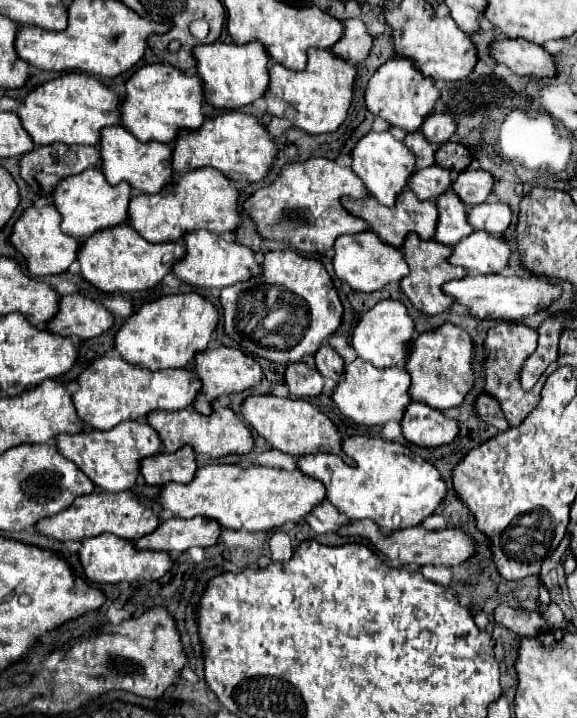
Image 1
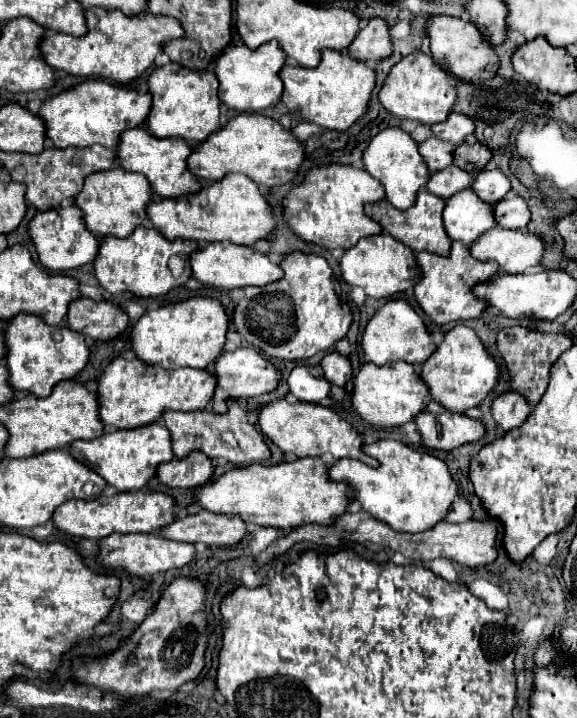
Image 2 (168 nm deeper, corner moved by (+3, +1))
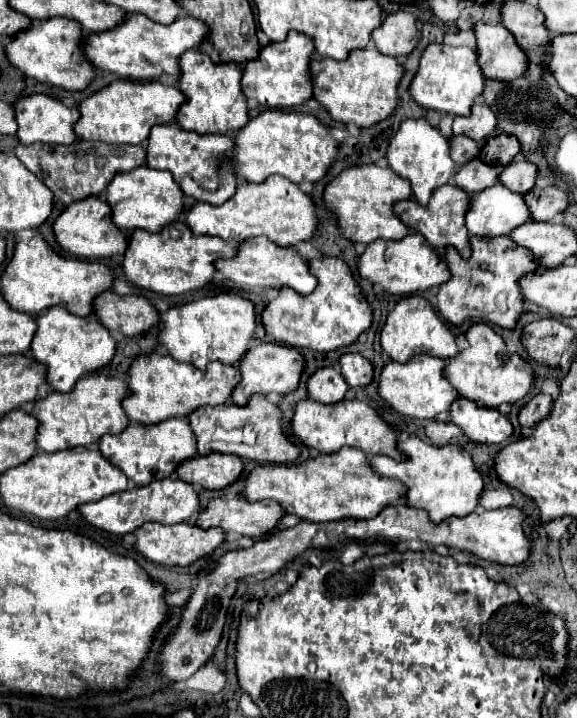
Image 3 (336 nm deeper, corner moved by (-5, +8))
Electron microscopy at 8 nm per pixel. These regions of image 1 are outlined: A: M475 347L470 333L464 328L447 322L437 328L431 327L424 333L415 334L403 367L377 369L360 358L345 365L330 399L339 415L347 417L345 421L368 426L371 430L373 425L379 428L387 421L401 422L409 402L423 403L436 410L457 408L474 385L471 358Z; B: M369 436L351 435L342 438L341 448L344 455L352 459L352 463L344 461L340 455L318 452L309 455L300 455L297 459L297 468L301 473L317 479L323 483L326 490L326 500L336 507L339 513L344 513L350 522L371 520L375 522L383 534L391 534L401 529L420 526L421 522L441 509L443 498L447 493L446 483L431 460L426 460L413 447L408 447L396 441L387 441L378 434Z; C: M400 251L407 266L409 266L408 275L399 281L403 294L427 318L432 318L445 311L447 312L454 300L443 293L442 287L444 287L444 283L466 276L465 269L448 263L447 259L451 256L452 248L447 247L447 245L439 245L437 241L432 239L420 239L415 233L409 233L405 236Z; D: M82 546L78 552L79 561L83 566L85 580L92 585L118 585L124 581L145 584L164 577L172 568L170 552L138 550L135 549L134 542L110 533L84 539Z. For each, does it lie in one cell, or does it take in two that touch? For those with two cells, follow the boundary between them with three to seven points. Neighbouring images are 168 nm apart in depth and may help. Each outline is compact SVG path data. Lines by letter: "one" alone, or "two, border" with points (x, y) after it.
A: two, border (403, 366), (409, 375), (410, 384), (407, 392), (410, 401)
B: one
C: one
D: one

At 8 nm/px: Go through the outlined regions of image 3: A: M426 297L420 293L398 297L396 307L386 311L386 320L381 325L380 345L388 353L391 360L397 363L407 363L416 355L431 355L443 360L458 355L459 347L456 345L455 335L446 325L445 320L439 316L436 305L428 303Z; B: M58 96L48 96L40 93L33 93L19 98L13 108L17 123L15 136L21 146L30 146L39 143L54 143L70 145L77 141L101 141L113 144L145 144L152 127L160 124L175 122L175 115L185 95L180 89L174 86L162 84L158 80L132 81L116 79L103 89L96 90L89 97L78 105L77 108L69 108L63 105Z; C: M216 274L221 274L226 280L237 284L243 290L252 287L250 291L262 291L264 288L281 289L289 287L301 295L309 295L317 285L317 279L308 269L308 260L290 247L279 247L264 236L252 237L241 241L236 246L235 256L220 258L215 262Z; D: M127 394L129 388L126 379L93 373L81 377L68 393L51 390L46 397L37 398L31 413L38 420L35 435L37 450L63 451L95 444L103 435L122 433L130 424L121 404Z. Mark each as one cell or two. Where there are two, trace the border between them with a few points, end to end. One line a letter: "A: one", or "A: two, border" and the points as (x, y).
A: one
B: two, border (77, 108), (78, 115), (72, 125), (72, 130), (78, 140)
C: one
D: one

